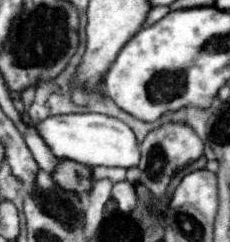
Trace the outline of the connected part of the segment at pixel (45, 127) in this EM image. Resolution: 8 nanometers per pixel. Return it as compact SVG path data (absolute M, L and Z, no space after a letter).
M66 114L66 116L52 116L36 124L38 132L52 148L58 158L76 160L90 168L94 166L120 166L120 168L134 168L140 162L140 148L134 132L116 118L106 114Z

